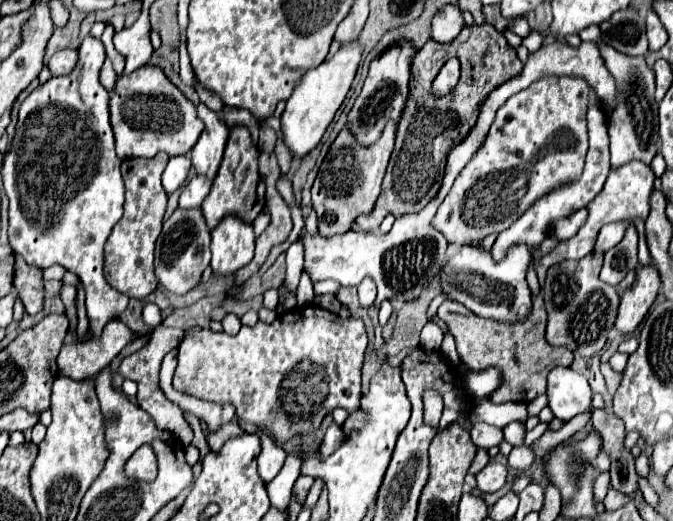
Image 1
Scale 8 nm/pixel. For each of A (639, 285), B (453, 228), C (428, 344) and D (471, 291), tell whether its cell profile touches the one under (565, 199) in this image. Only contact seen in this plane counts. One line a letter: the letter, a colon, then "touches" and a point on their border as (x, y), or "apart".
A: apart
B: touches (562, 183)
C: apart
D: touches (507, 250)

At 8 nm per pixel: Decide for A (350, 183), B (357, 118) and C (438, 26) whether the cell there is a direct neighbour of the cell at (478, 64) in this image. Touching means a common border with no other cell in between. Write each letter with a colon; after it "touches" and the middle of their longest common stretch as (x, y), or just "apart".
A: touches (392, 150)
B: touches (408, 86)
C: touches (442, 43)

